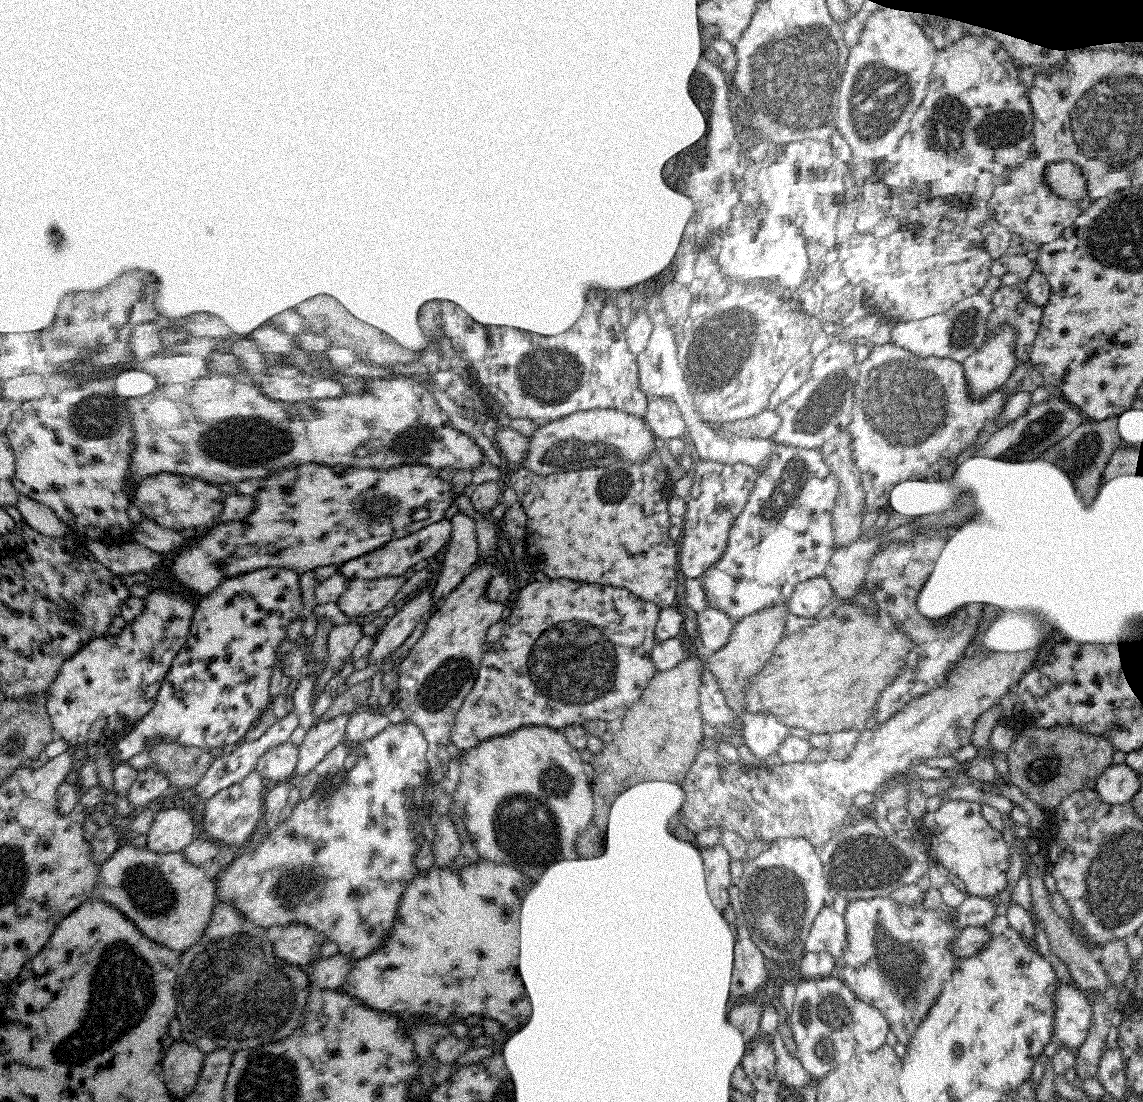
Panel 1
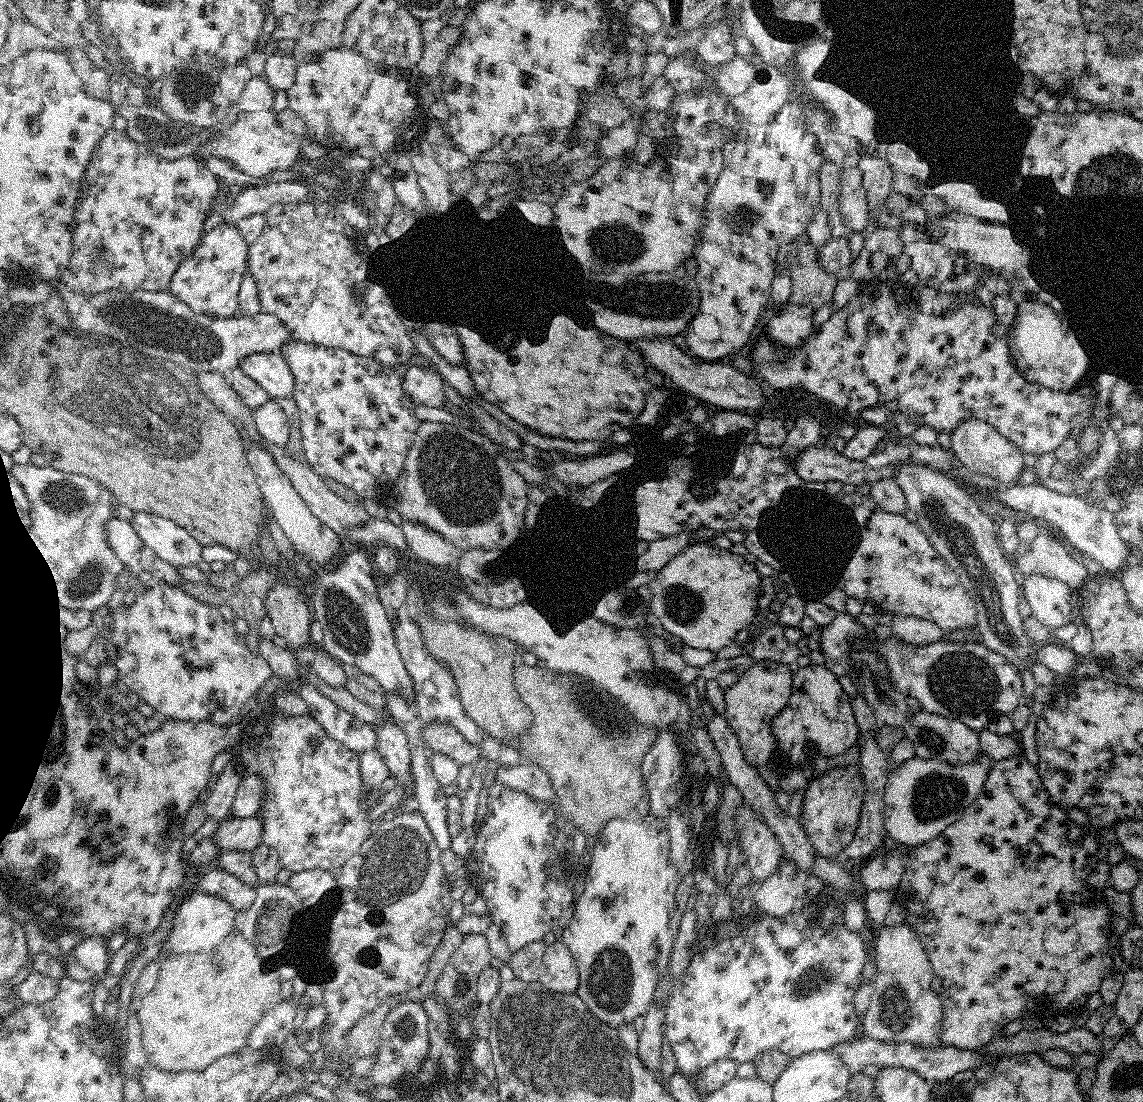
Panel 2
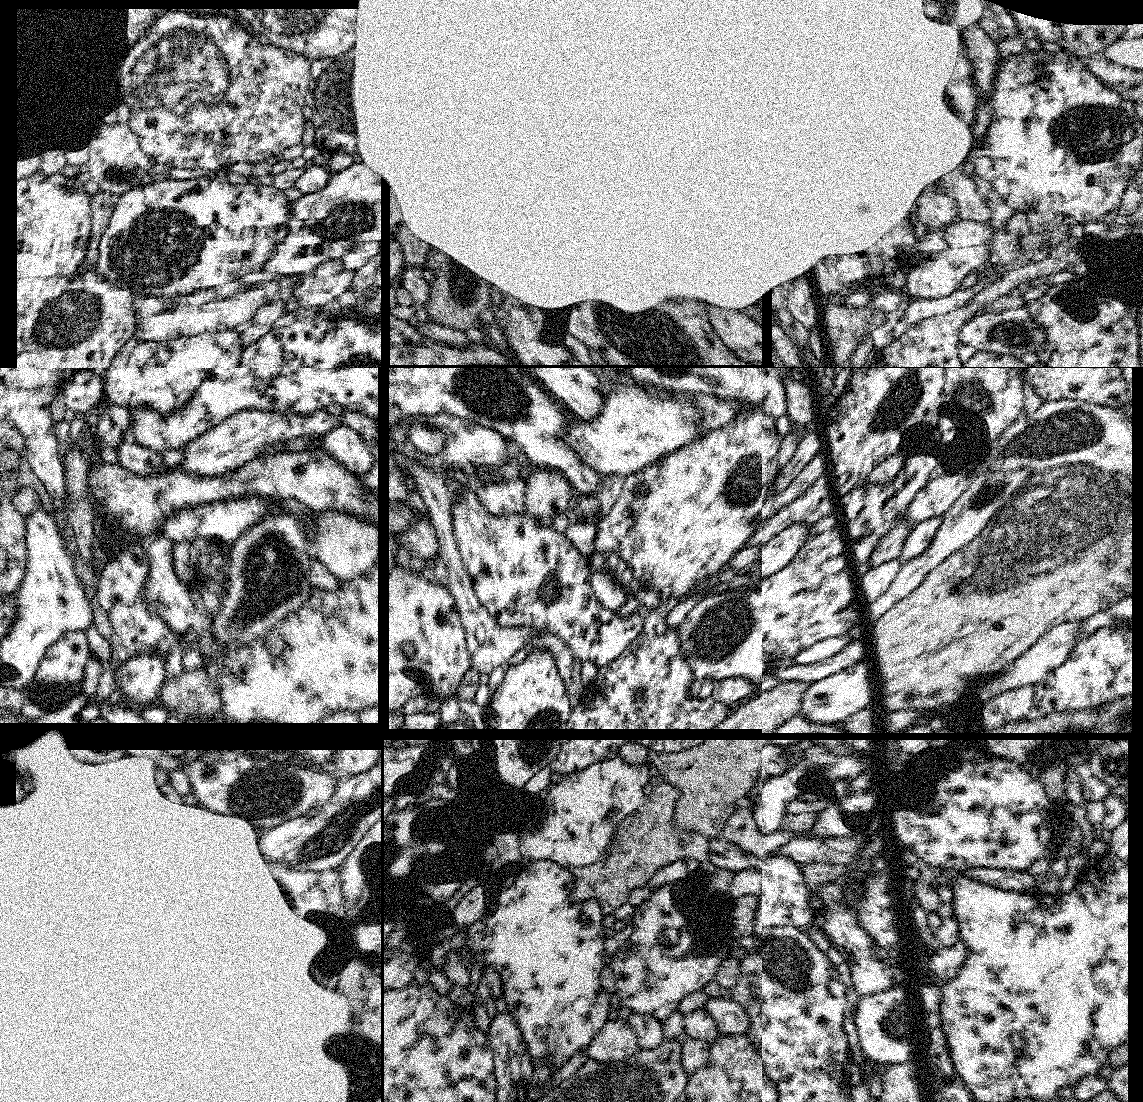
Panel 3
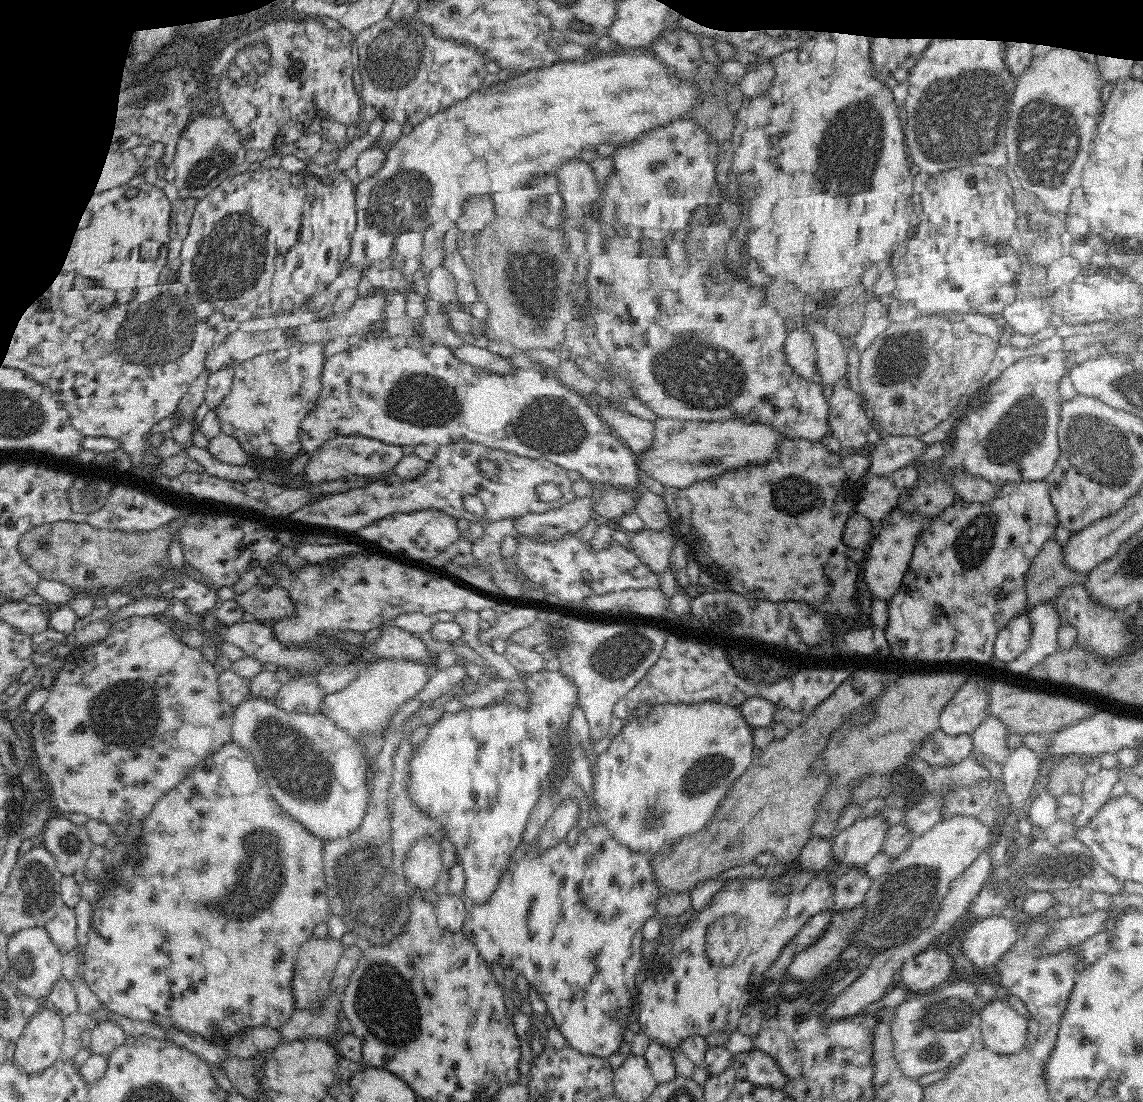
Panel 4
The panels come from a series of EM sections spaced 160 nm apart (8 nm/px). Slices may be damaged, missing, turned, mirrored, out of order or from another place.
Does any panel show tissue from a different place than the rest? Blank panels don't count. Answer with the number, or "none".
none

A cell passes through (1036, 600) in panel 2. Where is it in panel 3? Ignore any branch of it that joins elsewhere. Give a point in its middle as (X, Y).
(141, 680)

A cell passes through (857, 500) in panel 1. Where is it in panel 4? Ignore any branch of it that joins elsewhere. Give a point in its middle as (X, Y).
(1049, 575)

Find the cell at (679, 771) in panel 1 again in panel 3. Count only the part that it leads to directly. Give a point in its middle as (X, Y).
(647, 840)

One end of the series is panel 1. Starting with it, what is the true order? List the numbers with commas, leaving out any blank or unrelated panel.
1, 4, 3, 2

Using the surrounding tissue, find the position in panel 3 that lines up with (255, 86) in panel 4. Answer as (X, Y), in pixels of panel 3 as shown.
(186, 98)

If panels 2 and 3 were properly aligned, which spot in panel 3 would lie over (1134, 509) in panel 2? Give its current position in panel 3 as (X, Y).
(49, 517)

